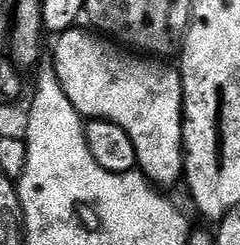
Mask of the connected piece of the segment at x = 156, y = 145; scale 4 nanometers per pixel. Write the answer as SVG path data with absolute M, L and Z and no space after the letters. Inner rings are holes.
M76 27L54 38L55 74L65 95L69 95L69 103L73 103L75 110L84 119L117 123L117 127L121 127L125 135L129 135L135 148L138 168L148 181L164 187L163 185L173 184L178 177L180 180L185 170L183 168L183 79L179 76L178 68L174 64L164 63L147 55L136 55L120 47L114 40L98 32L90 32L86 33L83 27Z

